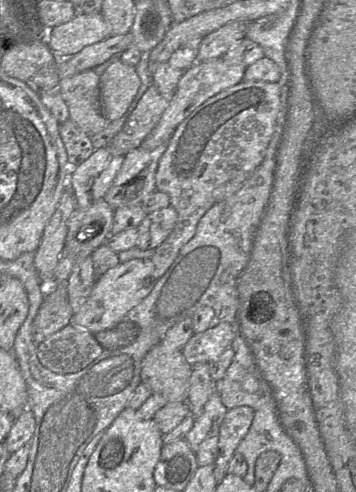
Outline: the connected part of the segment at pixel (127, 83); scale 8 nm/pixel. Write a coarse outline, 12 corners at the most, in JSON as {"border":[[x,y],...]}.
{"border":[[113,61],[100,76],[104,116],[128,110],[140,87],[135,66]]}

